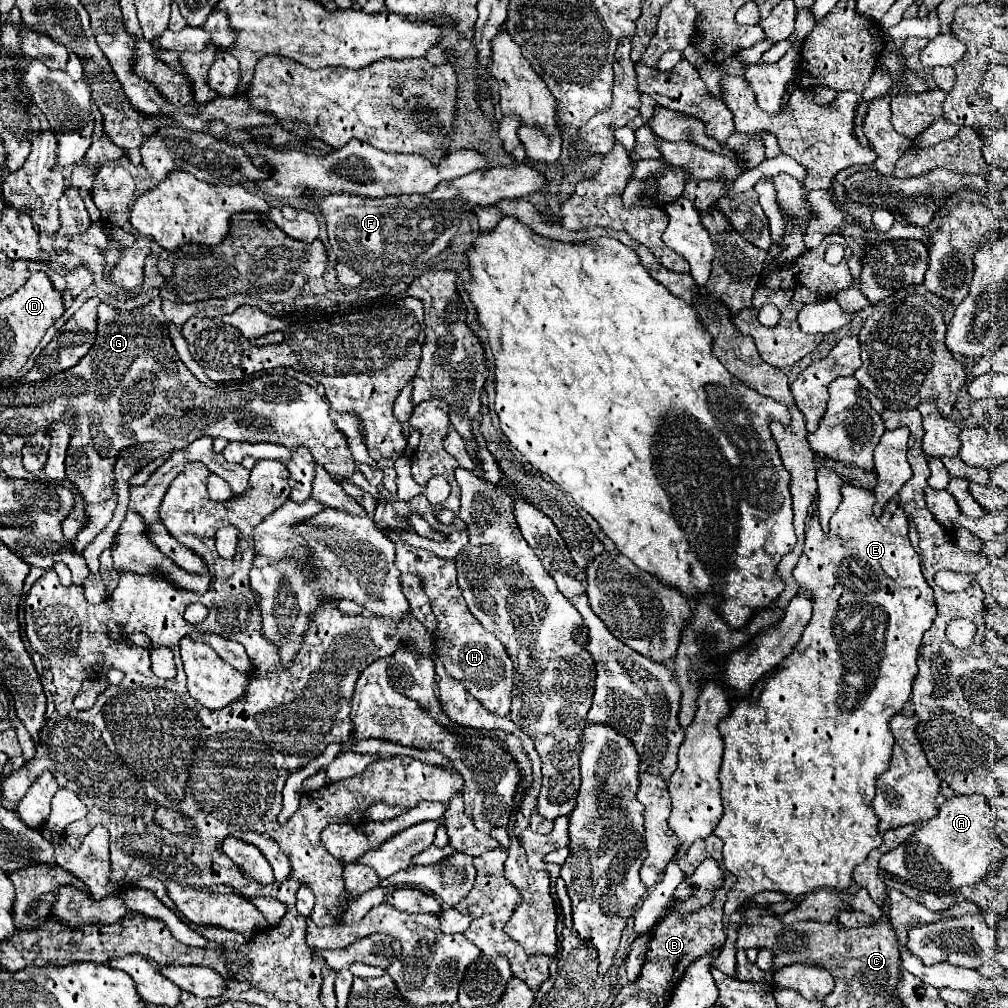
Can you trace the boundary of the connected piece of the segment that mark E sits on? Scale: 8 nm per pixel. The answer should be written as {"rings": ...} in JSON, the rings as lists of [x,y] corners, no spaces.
{"rings":[[[842,485],[842,503],[834,517],[830,519],[830,531],[824,533],[820,527],[820,521],[816,517],[816,503],[810,511],[810,521],[806,525],[806,545],[800,555],[798,565],[794,567],[792,575],[798,583],[798,593],[810,593],[812,597],[812,617],[808,625],[802,631],[800,641],[792,649],[790,655],[784,657],[784,661],[776,667],[776,671],[770,677],[762,677],[754,683],[750,695],[736,695],[734,689],[724,687],[730,693],[730,713],[724,717],[718,725],[718,731],[724,739],[724,755],[722,755],[722,767],[720,767],[720,795],[724,805],[724,815],[718,821],[714,835],[718,835],[724,841],[722,857],[724,867],[738,877],[736,885],[728,891],[728,899],[724,905],[724,917],[730,917],[734,909],[744,903],[746,899],[754,897],[760,891],[782,891],[786,895],[804,895],[808,891],[814,891],[816,887],[836,887],[844,889],[850,885],[852,871],[856,865],[864,863],[868,853],[876,849],[882,843],[882,837],[876,829],[878,817],[874,815],[872,799],[876,791],[876,779],[880,773],[884,773],[892,761],[892,745],[894,737],[888,729],[890,719],[904,709],[904,705],[910,699],[912,681],[918,675],[916,659],[918,659],[918,647],[922,641],[924,631],[932,625],[937,615],[932,587],[926,583],[922,571],[920,571],[920,555],[914,551],[908,539],[908,521],[904,515],[904,509],[898,501],[888,501],[884,507],[882,517],[876,517],[872,513],[874,505],[874,493],[856,485]]]}

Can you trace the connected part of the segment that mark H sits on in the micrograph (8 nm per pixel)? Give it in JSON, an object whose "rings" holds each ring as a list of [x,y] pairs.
{"rings":[[[396,541],[396,567],[402,573],[412,573],[422,579],[422,591],[428,595],[432,611],[438,619],[438,627],[432,633],[434,653],[442,661],[446,673],[460,681],[474,699],[488,707],[490,713],[500,717],[508,715],[514,687],[512,659],[508,657],[502,641],[494,633],[488,633],[464,605],[464,597],[456,583],[454,559],[444,559],[426,549],[416,549],[408,543]]]}

